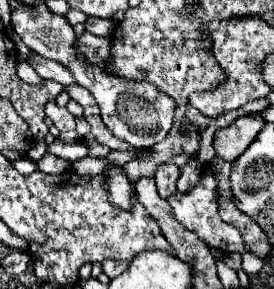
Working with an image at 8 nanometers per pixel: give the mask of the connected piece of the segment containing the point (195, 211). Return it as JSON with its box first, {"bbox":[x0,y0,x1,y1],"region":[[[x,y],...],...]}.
{"bbox":[168,169,248,253],"region":[[[206,169],[202,172],[201,179],[199,183],[196,183],[190,191],[186,193],[180,193],[176,191],[174,195],[168,197],[168,203],[176,215],[176,219],[192,233],[196,233],[210,249],[218,249],[222,253],[242,253],[242,251],[248,251],[246,243],[242,241],[240,233],[234,231],[234,227],[228,227],[222,219],[220,219],[218,214],[218,204],[217,204],[217,181],[215,175],[211,175],[211,170]]]}

